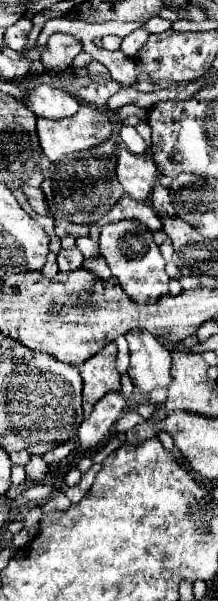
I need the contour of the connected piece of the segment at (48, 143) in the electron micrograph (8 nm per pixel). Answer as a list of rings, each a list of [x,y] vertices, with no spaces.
[[[90,104],[80,106],[78,114],[72,116],[72,118],[64,118],[64,120],[38,118],[38,122],[36,122],[36,132],[38,132],[38,138],[40,138],[40,146],[42,146],[44,154],[52,162],[60,160],[66,154],[72,154],[72,152],[80,152],[80,150],[98,146],[100,142],[104,142],[104,140],[108,140],[112,136],[112,128],[114,126],[112,126],[106,110],[104,108],[98,108],[98,106],[90,106]]]

